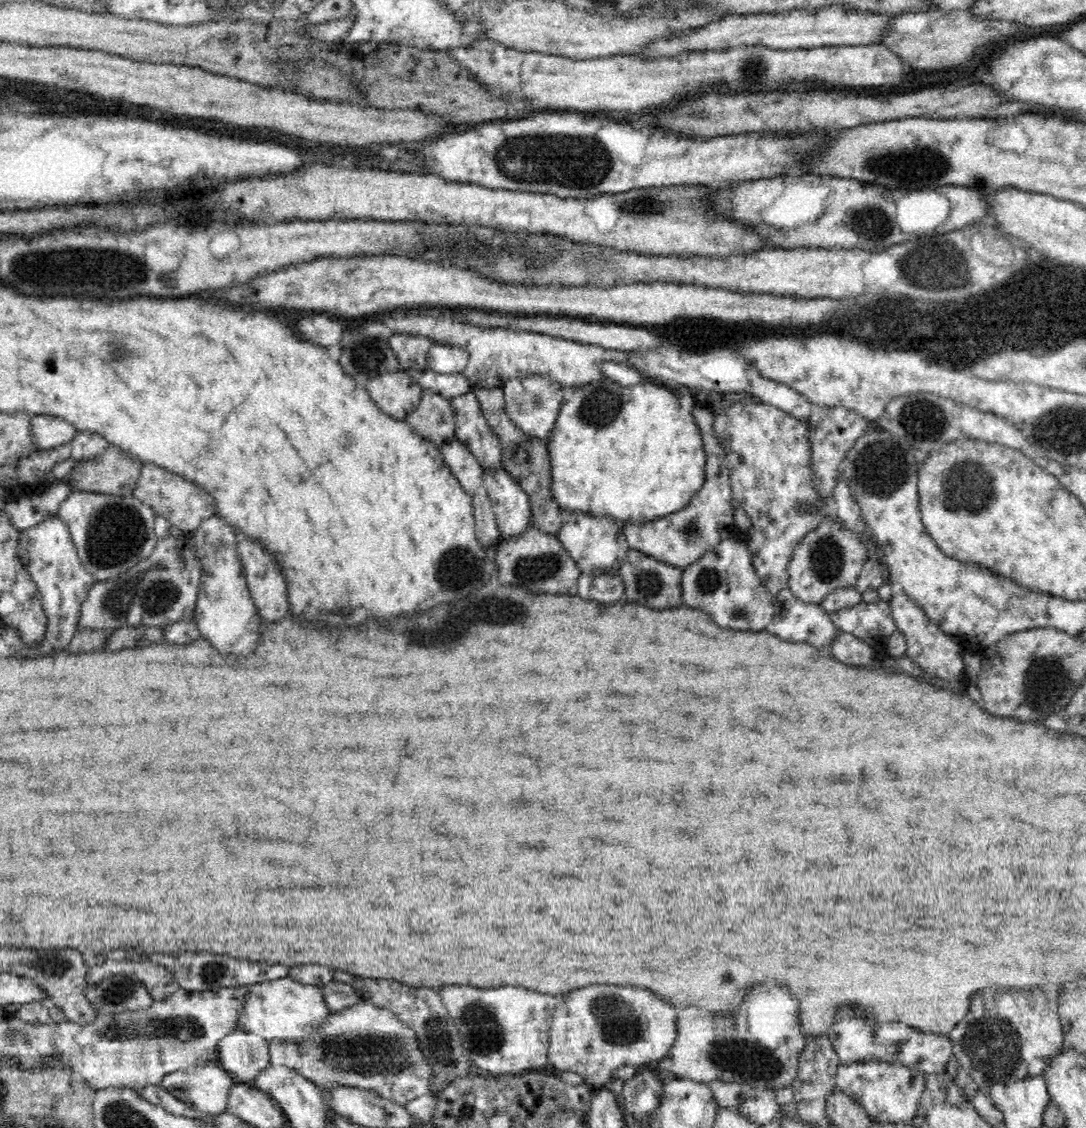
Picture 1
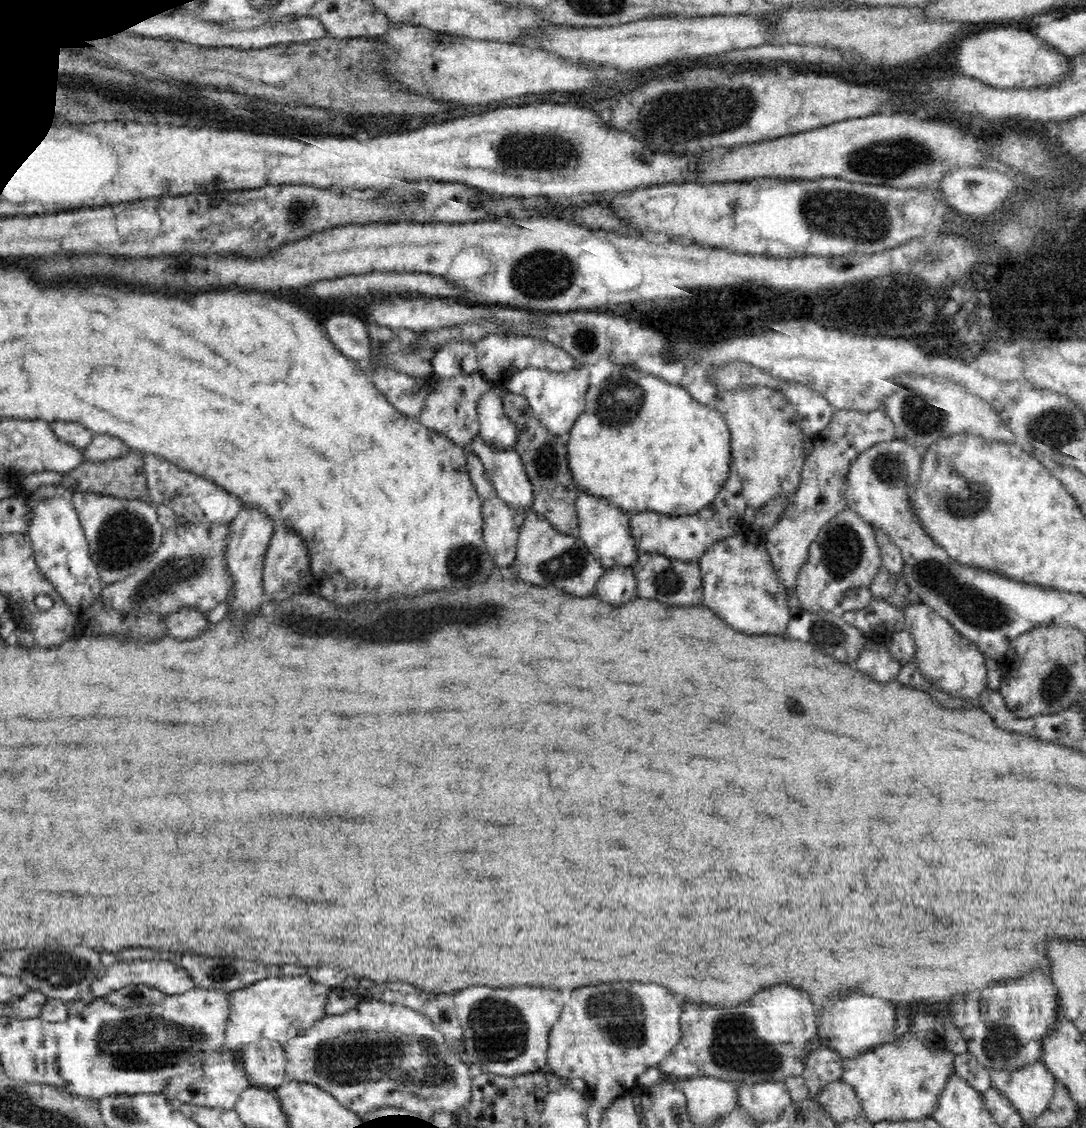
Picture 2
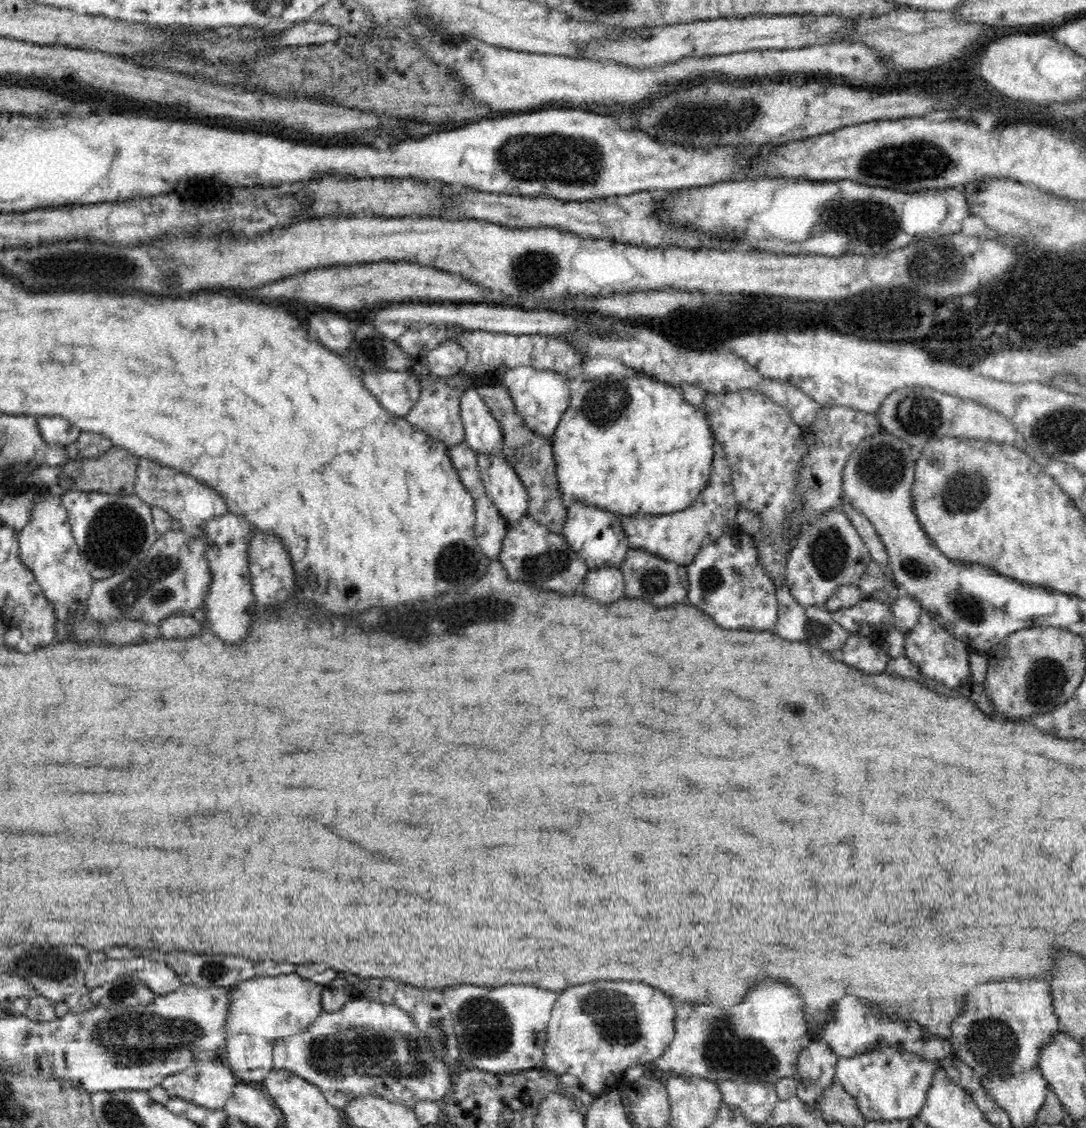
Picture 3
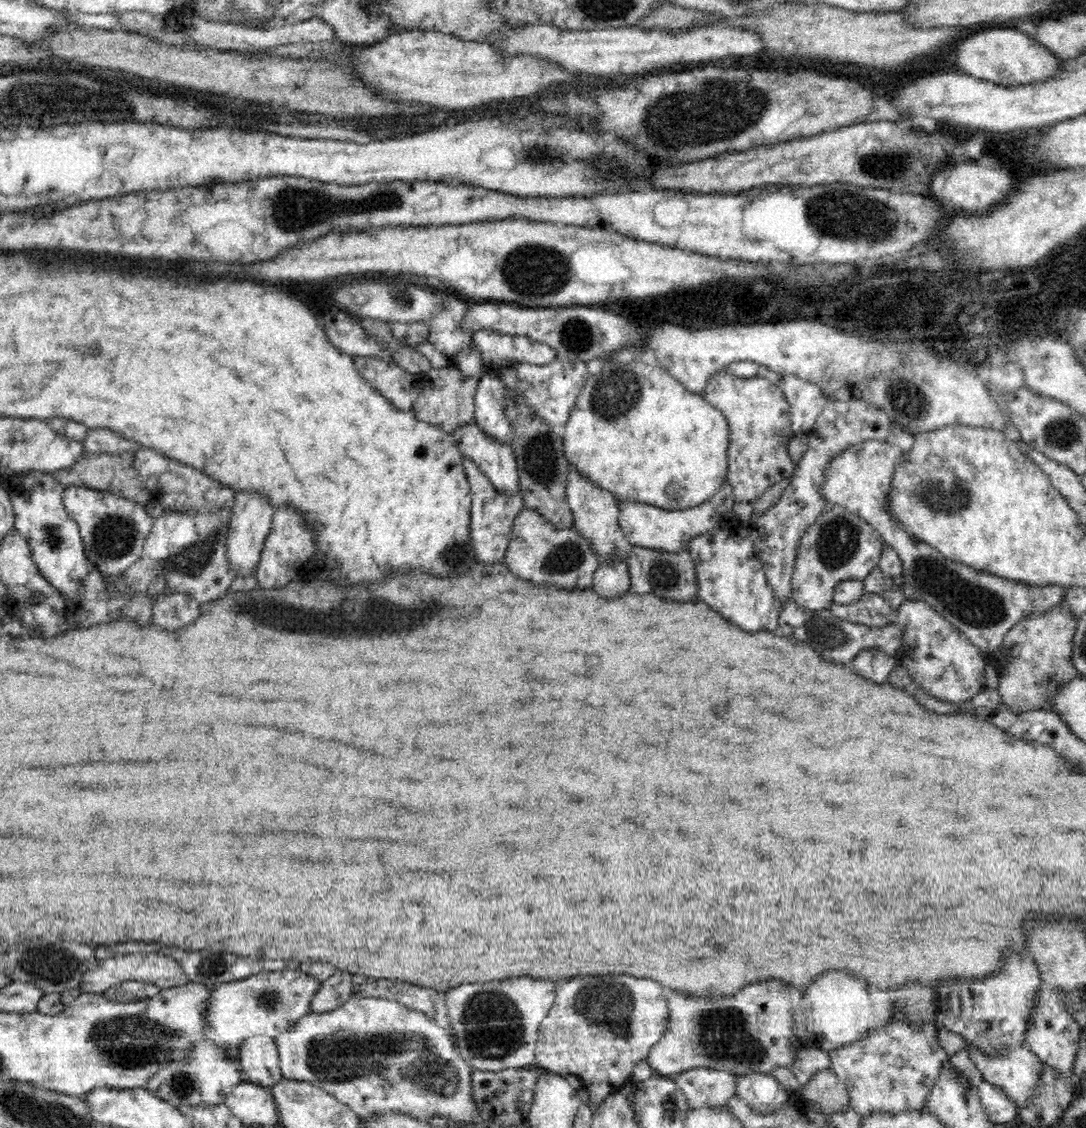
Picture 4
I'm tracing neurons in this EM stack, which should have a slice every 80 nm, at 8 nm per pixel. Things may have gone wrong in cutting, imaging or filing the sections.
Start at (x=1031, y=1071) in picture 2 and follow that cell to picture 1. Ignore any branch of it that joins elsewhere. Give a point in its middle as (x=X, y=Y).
(x=1023, y=1103)

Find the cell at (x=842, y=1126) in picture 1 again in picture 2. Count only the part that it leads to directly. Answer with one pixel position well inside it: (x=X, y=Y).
(x=840, y=1099)

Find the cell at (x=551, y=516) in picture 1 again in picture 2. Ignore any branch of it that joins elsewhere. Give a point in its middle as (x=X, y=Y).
(x=543, y=454)

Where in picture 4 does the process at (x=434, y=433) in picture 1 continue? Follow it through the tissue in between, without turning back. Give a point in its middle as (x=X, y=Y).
(x=447, y=400)

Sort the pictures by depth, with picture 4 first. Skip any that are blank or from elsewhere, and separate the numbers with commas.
4, 2, 3, 1

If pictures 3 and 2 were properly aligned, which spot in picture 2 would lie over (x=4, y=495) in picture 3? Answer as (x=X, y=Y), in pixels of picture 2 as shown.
(x=13, y=499)

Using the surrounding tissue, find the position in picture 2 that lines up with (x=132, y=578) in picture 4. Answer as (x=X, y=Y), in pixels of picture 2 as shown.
(x=141, y=582)

